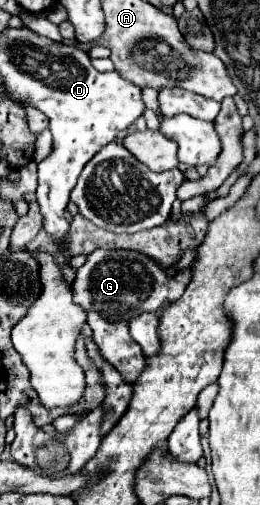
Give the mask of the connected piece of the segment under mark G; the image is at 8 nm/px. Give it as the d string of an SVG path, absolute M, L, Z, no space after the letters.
M98 249L94 253L88 255L88 261L76 271L76 279L72 283L72 291L74 291L74 303L80 303L80 307L86 311L88 315L88 325L92 329L92 339L96 341L100 355L116 367L116 371L128 381L134 383L142 371L144 365L144 353L142 347L138 347L138 343L130 337L128 333L128 321L134 315L140 315L142 311L158 311L162 305L178 301L180 295L184 293L186 285L190 281L190 269L176 273L176 277L168 279L166 271L150 257L142 255L142 253L134 253L134 251L112 251L112 249Z

